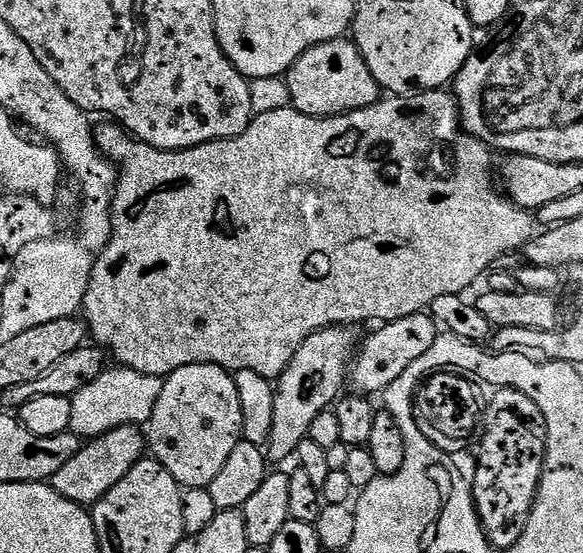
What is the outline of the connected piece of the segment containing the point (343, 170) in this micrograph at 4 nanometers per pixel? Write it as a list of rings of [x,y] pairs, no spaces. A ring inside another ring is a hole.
[[[446,90],[394,94],[367,108],[345,112],[343,116],[319,118],[300,114],[292,106],[260,112],[251,120],[244,134],[227,140],[214,140],[195,148],[182,148],[179,152],[165,152],[153,148],[151,144],[143,144],[125,128],[110,123],[94,128],[94,145],[118,169],[118,185],[110,211],[114,229],[106,249],[98,255],[98,261],[90,272],[84,319],[97,347],[111,357],[114,355],[121,367],[131,368],[145,376],[165,378],[184,366],[215,364],[231,374],[252,370],[265,380],[277,381],[288,362],[292,362],[296,350],[300,350],[300,346],[304,346],[304,342],[322,328],[333,328],[335,324],[362,326],[365,320],[389,322],[426,312],[430,304],[444,294],[457,296],[465,293],[465,288],[472,287],[482,275],[483,279],[491,271],[494,265],[490,264],[496,263],[513,248],[514,251],[521,250],[536,232],[531,213],[515,207],[513,201],[496,187],[496,160],[494,164],[490,157],[493,156],[492,149],[464,131],[457,103]],[[449,144],[450,153],[446,160],[450,165],[441,176],[430,169],[426,159]]]

